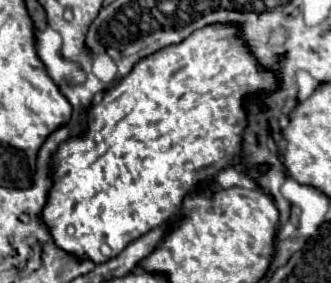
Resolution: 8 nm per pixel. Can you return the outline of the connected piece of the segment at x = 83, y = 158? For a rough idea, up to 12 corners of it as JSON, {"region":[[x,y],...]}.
{"region":[[231,25],[149,59],[51,157],[55,245],[105,263],[241,153],[271,91]]}

